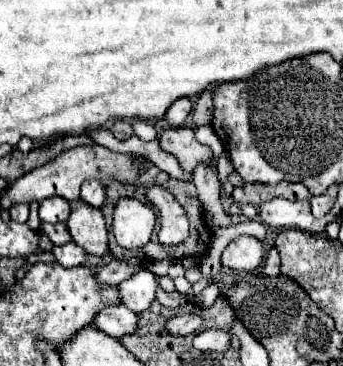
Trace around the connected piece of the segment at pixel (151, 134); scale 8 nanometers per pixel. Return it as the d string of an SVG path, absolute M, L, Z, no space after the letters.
M135 120L135 122L133 122L133 132L135 132L141 140L155 140L155 138L157 138L155 128L153 128L149 122L145 122L145 120Z

